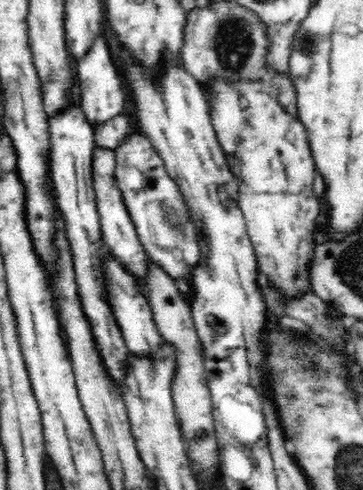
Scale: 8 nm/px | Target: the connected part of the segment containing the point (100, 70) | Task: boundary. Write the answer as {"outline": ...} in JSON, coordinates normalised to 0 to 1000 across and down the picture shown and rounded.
{"outline":[[[275,61],[273,69],[264,71],[262,86],[253,88],[240,110],[215,122],[207,159],[218,163],[223,180],[223,224],[231,229],[234,245],[253,255],[259,265],[339,229],[350,190],[336,157],[309,124],[284,61]]]}

